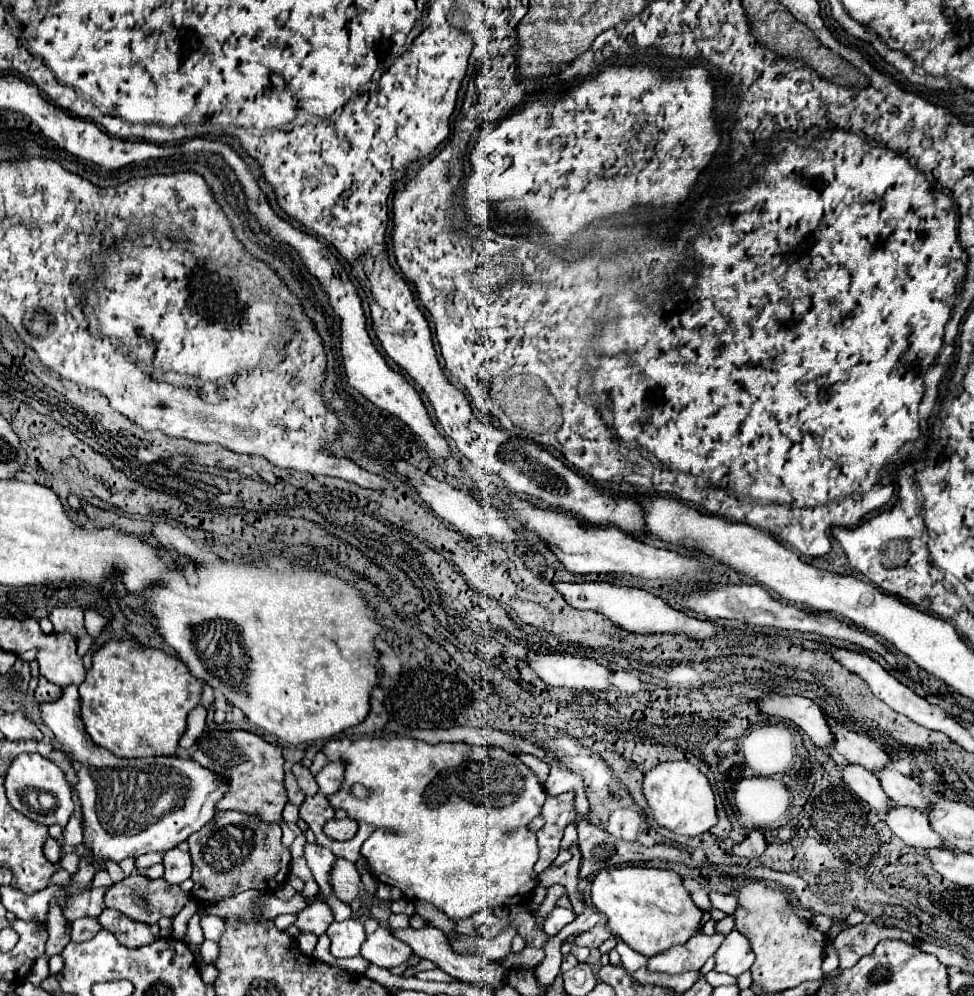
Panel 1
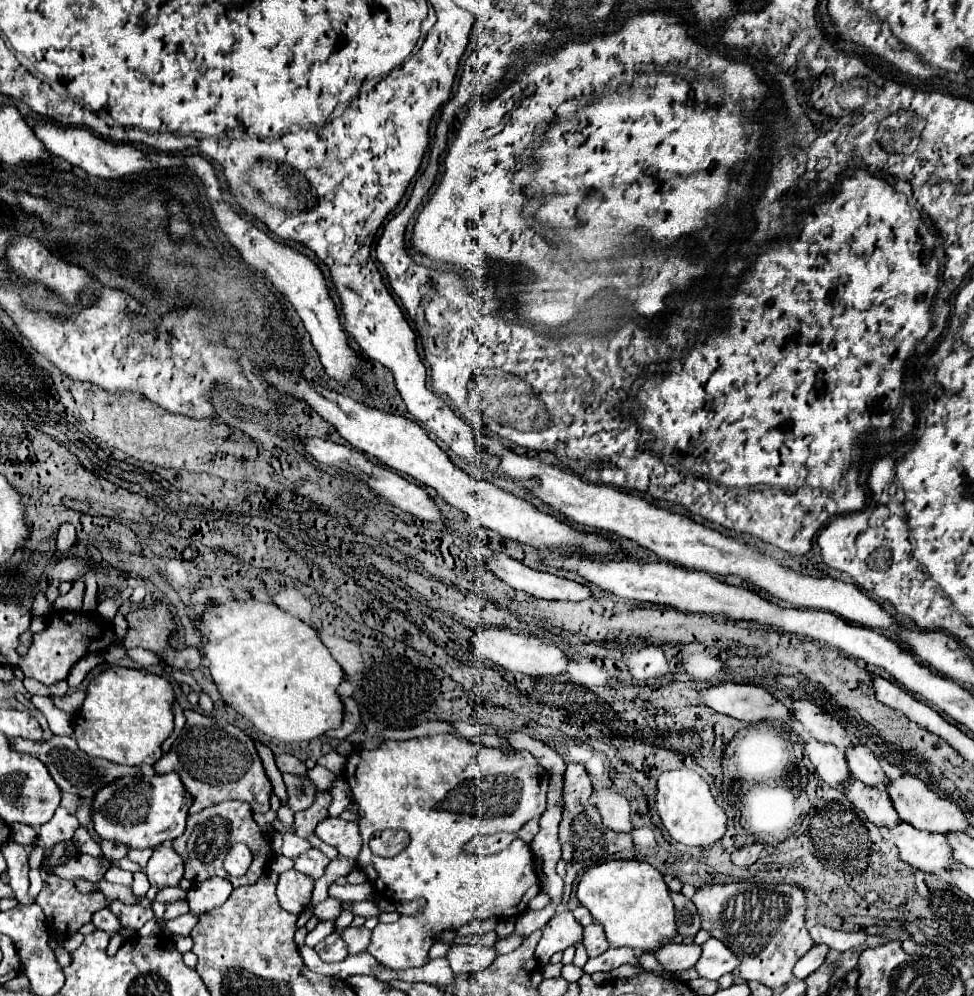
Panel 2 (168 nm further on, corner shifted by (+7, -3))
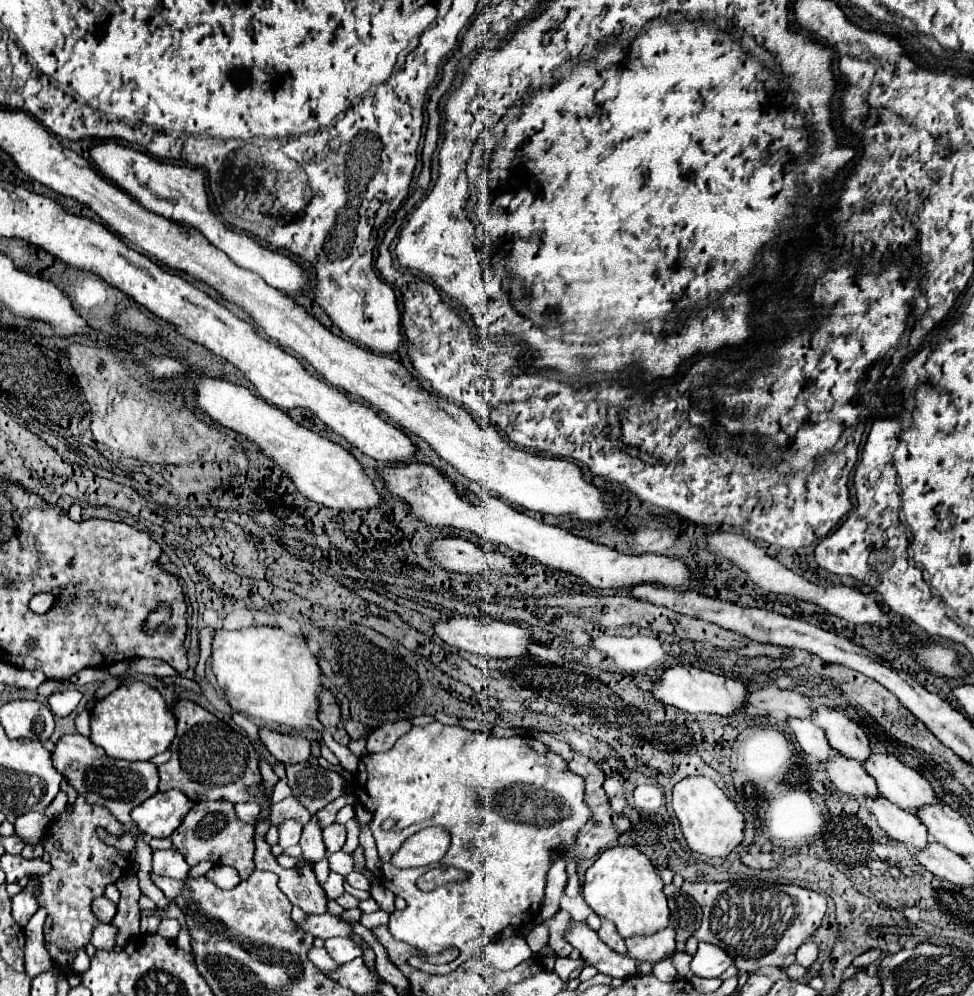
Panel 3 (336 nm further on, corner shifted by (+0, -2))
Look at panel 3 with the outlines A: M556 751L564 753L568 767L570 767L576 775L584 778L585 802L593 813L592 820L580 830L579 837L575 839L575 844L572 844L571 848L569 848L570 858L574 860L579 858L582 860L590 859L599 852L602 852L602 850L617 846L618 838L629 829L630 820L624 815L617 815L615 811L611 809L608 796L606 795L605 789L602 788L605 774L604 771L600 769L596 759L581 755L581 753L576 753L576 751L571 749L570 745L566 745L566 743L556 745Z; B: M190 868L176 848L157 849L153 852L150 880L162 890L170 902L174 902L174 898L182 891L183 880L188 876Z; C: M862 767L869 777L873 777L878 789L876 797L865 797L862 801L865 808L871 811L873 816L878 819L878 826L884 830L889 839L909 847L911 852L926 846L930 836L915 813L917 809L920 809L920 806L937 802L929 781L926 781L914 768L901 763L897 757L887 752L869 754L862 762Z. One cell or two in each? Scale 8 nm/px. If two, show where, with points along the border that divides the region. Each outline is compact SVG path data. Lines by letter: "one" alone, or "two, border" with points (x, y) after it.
A: one
B: two, border (152, 872), (167, 876), (182, 880)
C: two, border (878, 794), (885, 796), (901, 808), (914, 813)

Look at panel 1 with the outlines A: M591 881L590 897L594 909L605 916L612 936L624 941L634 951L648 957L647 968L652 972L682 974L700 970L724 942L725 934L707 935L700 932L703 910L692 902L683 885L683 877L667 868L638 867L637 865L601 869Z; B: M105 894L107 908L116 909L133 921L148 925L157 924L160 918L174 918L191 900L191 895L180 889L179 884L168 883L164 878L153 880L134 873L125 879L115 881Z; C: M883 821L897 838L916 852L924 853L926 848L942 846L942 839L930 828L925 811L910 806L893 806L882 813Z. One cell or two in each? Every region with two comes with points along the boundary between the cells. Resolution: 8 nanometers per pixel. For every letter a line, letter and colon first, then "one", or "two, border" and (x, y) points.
A: two, border (699, 932), (685, 942), (653, 954), (649, 958)
B: one
C: one

